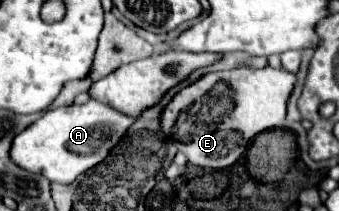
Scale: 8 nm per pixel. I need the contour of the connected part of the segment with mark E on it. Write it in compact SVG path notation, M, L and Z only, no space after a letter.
M270 66L262 70L238 68L206 74L174 96L164 112L162 130L188 156L190 164L214 170L232 166L256 134L284 126L286 104L294 84L296 74Z

